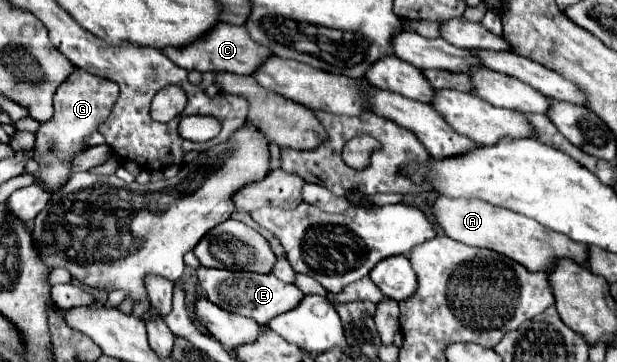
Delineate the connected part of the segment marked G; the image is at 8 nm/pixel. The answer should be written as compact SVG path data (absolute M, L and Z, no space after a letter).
M74 67L70 77L58 87L54 95L54 117L46 123L40 123L36 131L34 143L34 159L40 165L38 181L46 187L48 193L56 193L58 187L64 187L72 173L72 161L76 155L84 153L86 139L98 131L100 123L104 123L120 95L120 89L114 81L102 79L98 75L90 75L80 67Z

